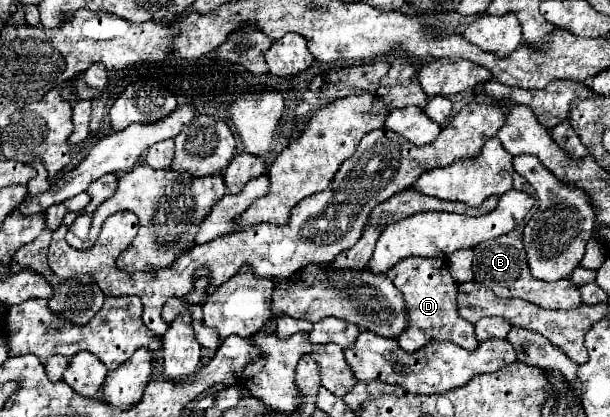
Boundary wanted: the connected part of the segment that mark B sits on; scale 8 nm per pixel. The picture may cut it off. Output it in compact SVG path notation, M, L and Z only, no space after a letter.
M524 223L518 225L512 233L482 241L480 245L474 247L476 261L474 261L474 279L488 289L492 289L498 297L520 297L526 301L532 301L544 309L578 309L582 307L580 301L580 287L574 285L572 279L560 279L560 281L538 281L536 277L530 275L526 253L524 253L524 243L522 243L522 231Z

